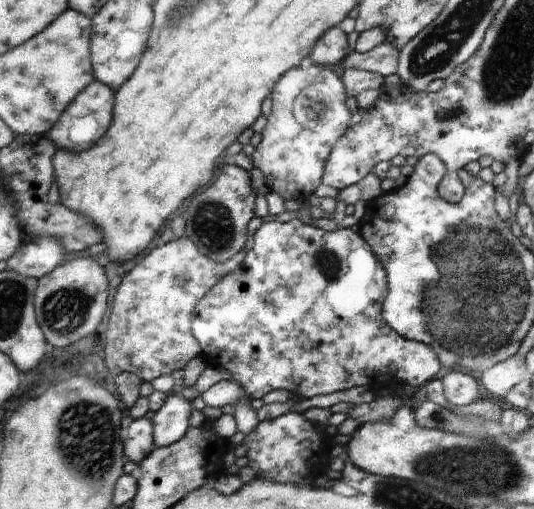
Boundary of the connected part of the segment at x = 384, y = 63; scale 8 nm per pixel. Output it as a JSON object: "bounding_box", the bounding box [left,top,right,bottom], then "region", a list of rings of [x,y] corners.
{"bounding_box":[342,40,398,76],"region":[[[384,40],[382,44],[378,44],[376,48],[364,52],[364,54],[358,54],[356,50],[350,52],[342,66],[348,70],[348,68],[354,68],[354,70],[366,70],[366,72],[378,72],[382,76],[388,76],[388,74],[396,74],[396,68],[398,68],[398,48]]]}

